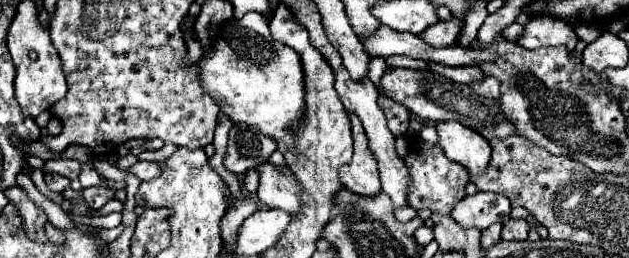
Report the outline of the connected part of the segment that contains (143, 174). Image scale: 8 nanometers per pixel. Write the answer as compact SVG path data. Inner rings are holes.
M137 162L137 164L135 164L135 166L131 166L127 172L129 172L129 174L135 174L141 182L145 182L145 180L151 180L151 178L159 176L159 174L157 174L157 172L159 172L159 168L157 168L157 164L155 164L155 162Z

